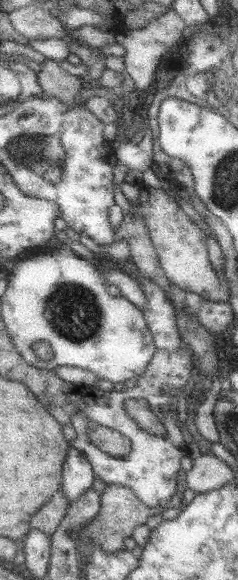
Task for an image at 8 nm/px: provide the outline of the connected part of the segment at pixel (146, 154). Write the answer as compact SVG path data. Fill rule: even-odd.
M148 133L140 144L130 144L129 140L120 140L115 147L115 159L120 160L129 170L148 170L152 168L154 160L154 133Z

